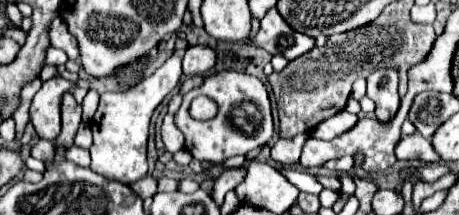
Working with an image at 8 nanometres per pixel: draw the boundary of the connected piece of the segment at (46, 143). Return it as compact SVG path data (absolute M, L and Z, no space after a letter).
M38 140L38 142L32 146L32 156L45 163L50 162L55 156L53 142L49 140Z

